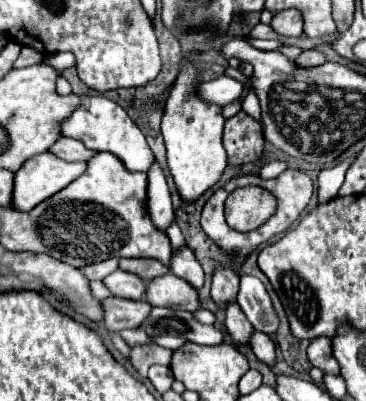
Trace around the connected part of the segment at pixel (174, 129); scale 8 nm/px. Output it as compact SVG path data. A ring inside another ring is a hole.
M183 61L183 71L179 73L173 91L169 95L165 115L161 121L161 133L167 147L167 165L171 169L173 181L183 201L197 201L207 189L211 189L223 175L227 167L227 153L221 143L225 117L219 105L209 105L195 95L197 69L191 61Z

